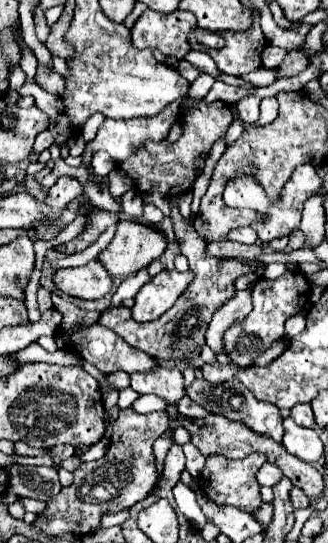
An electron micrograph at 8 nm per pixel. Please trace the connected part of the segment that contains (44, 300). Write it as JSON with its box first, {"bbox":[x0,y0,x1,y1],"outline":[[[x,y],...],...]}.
{"bbox":[37,284,53,313],"outline":[[[41,284],[37,292],[37,301],[41,313],[53,307],[49,291],[47,291]]]}

